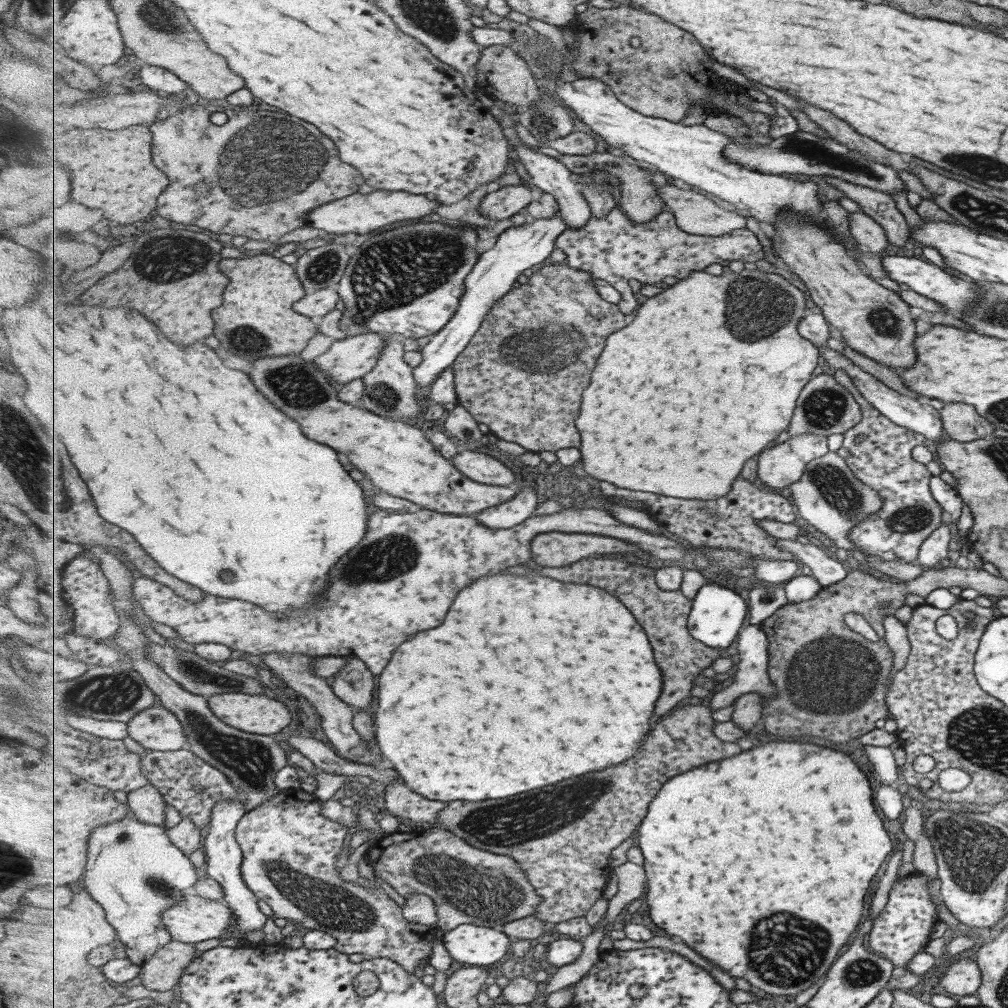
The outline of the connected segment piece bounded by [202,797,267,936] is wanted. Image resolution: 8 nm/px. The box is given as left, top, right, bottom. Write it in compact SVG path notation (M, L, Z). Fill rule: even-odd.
M243 797L230 801L219 801L219 806L215 806L214 819L211 820L210 828L205 830L202 858L206 864L206 874L217 880L225 891L223 902L229 904L234 912L236 921L235 929L242 934L253 932L253 930L263 930L267 924L267 916L261 912L257 904L258 896L247 887L247 882L243 879L242 862L244 852L239 845L237 831L239 822L246 817L246 801Z

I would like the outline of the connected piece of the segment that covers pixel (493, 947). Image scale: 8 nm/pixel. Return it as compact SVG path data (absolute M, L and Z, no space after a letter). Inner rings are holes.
M461 924L444 932L441 941L451 960L493 970L513 946L511 936L501 929L474 924Z

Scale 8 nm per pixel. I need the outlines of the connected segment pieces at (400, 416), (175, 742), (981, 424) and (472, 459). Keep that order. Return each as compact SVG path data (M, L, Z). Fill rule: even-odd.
M389 335L387 347L383 349L382 358L378 365L363 380L366 382L366 394L363 396L362 404L365 409L375 414L383 415L401 421L415 422L415 416L419 414L419 398L417 398L417 379L414 369L406 362L406 353L403 350L403 337Z
M151 707L139 712L128 722L128 734L145 749L171 752L186 748L185 726L174 711Z
M945 403L942 412L942 430L957 442L971 442L991 436L993 424L975 414L963 403Z
M460 449L451 460L457 469L475 482L507 487L513 486L515 482L515 474L505 464L489 455Z

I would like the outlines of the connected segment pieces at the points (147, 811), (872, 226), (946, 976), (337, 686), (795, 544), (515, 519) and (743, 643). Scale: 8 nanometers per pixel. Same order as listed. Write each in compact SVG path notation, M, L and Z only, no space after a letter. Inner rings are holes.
M151 783L126 793L126 803L142 822L165 827L168 802L163 798L161 791Z
M860 211L847 215L849 234L858 246L869 252L881 252L887 246L884 230L872 218Z
M959 958L952 960L937 980L938 986L952 997L974 994L980 985L980 970L975 961Z
M348 657L347 666L335 676L332 688L341 700L357 711L369 710L375 692L375 675L363 660Z
M777 539L776 544L784 550L790 550L796 558L808 566L811 576L822 588L843 580L847 573L842 562L828 557L824 553L824 547L815 542L801 544L797 540Z
M525 487L519 491L509 502L499 506L485 509L481 514L476 515L485 526L491 528L513 528L528 518L533 516L533 512L539 506L539 496L537 490L531 487Z
M751 625L739 633L739 642L737 647L738 653L736 654L736 668L734 670L734 682L725 689L721 689L715 693L711 699L712 710L719 710L725 706L735 704L736 700L744 694L758 692L761 693L766 699L776 698L778 696L776 684L770 679L770 672L768 666L770 665L770 642L766 632L762 629L761 625Z

